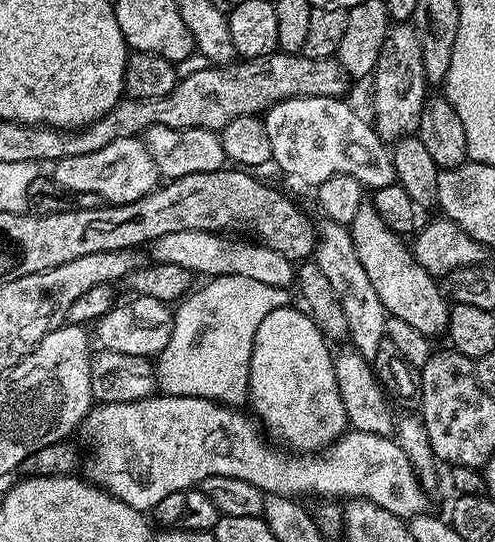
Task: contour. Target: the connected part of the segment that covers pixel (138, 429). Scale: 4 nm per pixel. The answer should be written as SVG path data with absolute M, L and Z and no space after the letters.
M163 392L133 402L93 405L82 423L82 431L92 449L86 454L87 481L141 512L155 511L158 500L170 496L170 492L199 487L200 482L210 476L246 480L246 484L254 484L254 488L263 490L265 495L281 494L290 498L317 494L320 500L370 498L374 504L401 516L415 516L427 507L424 506L428 502L425 487L421 486L400 443L391 437L349 429L323 452L289 453L269 441L259 421L251 413L244 412L235 406L223 406L221 402L198 396L174 396Z

